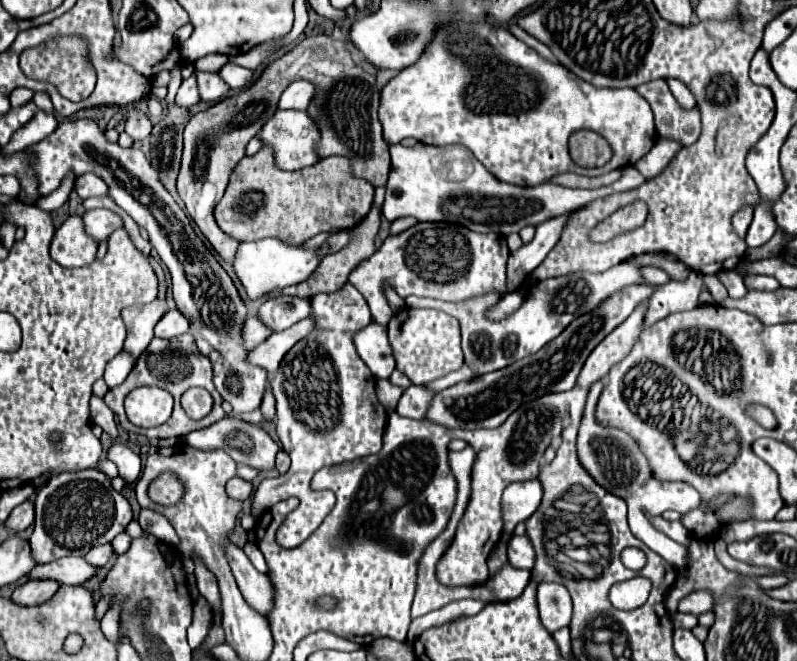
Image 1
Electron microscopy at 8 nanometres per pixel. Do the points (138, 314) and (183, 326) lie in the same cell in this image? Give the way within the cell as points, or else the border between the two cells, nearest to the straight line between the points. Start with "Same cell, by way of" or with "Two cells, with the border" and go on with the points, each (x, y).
Two cells, with the border (154, 337), (155, 325), (157, 325), (157, 323), (161, 320), (161, 317), (165, 315), (168, 309)

